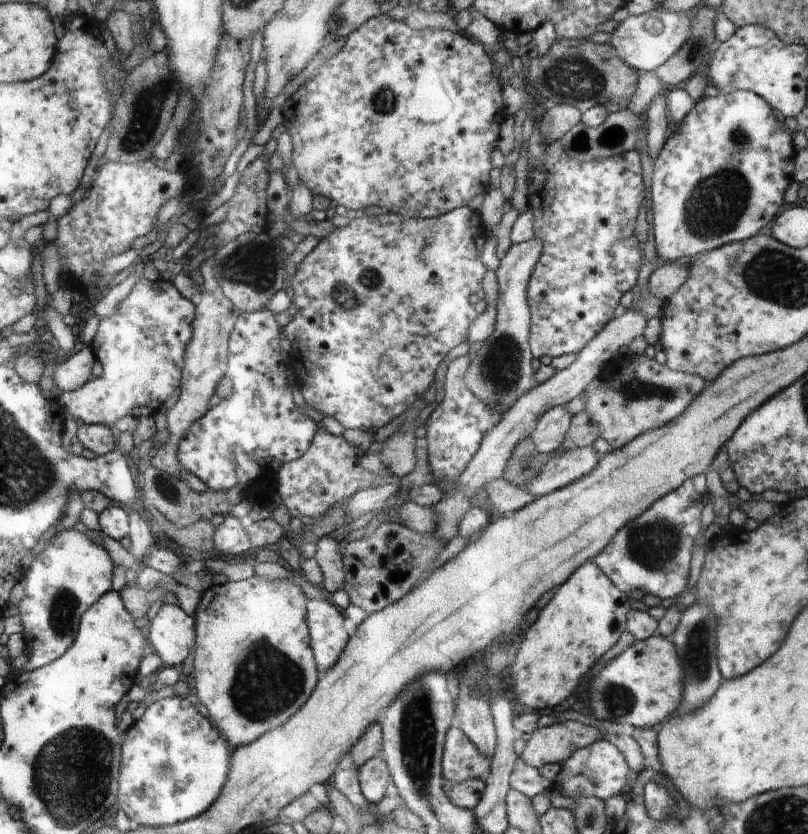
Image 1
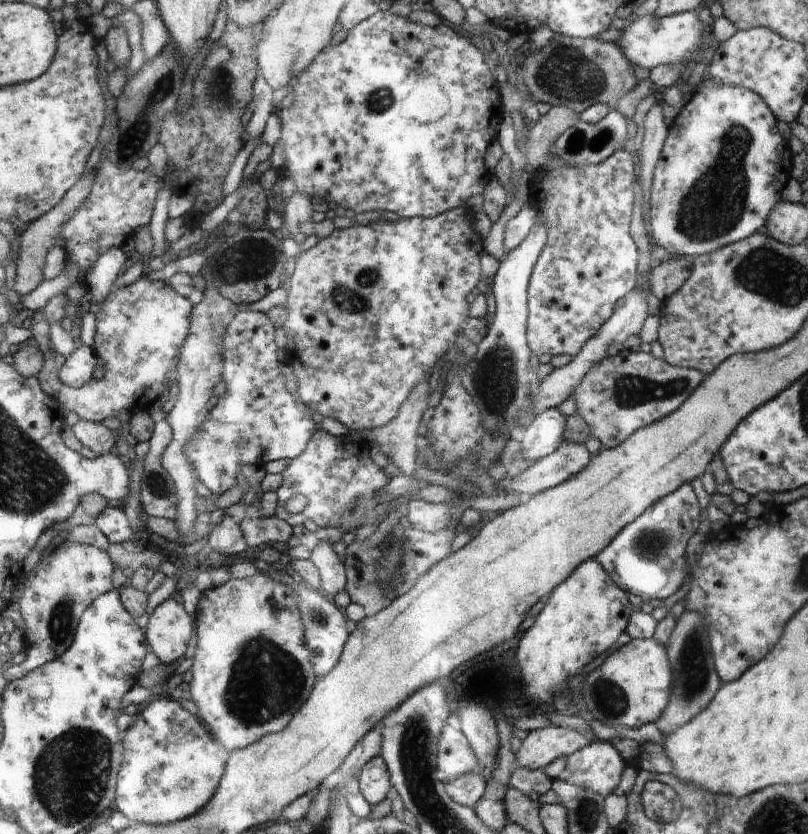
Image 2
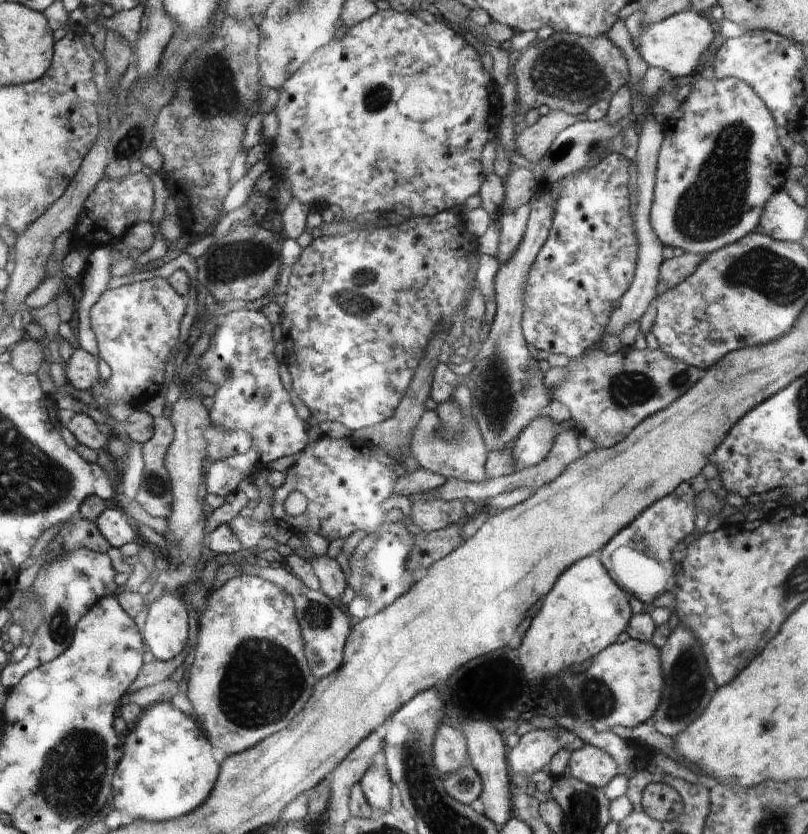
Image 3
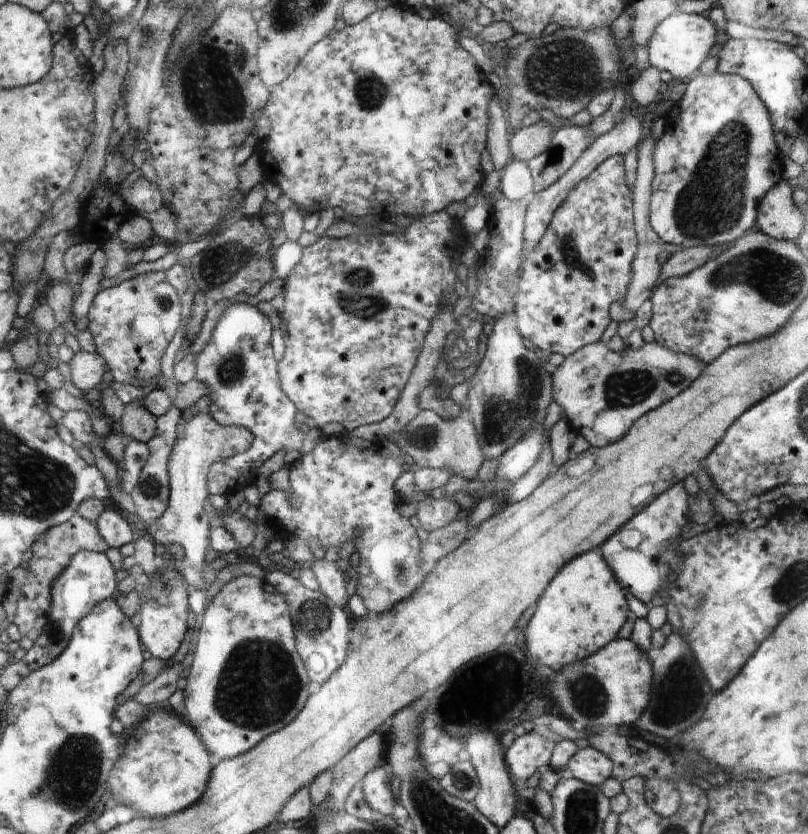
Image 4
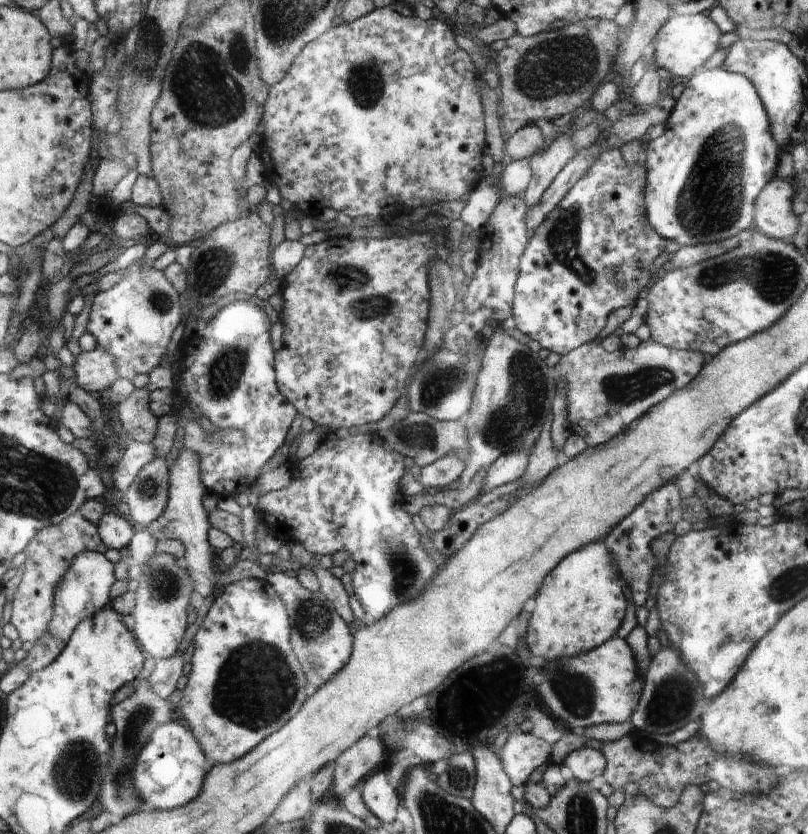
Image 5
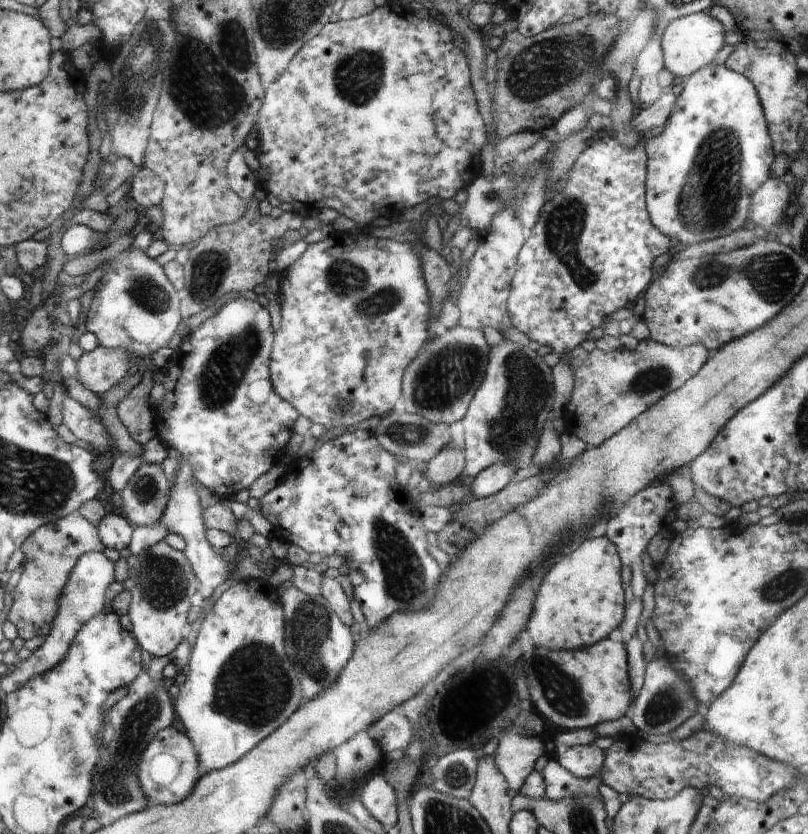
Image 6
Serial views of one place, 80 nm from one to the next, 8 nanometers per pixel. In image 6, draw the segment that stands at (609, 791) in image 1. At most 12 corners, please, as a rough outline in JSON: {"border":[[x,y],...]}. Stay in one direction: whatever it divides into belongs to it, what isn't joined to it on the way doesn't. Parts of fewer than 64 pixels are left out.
{"border":[[596,744],[559,750],[555,760],[578,778],[596,778],[605,751]]}

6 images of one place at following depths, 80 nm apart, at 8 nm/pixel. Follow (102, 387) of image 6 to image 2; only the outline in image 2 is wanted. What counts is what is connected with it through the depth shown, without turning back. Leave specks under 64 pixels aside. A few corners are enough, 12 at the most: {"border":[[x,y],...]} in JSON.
{"border":[[82,345],[66,357],[59,371],[64,385],[93,382],[100,358]]}

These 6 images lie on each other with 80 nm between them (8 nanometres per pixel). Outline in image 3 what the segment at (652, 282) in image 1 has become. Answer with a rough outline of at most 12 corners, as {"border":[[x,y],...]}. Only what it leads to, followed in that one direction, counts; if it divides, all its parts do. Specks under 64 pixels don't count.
{"border":[[686,252],[663,260],[657,294],[694,274],[700,255]]}

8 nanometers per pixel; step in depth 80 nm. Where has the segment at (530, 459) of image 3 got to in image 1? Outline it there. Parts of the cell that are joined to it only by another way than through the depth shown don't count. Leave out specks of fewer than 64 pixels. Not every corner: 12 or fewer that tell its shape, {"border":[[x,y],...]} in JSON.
{"border":[[562,405],[539,418],[529,437],[539,453],[559,448],[572,417]]}

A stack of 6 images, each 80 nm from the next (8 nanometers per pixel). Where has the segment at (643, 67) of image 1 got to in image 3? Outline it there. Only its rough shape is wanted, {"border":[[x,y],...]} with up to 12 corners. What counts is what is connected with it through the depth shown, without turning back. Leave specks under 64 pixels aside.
{"border":[[690,9],[641,26],[637,51],[673,77],[696,68],[714,30]]}

